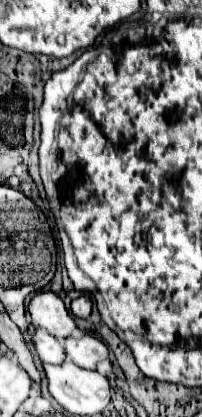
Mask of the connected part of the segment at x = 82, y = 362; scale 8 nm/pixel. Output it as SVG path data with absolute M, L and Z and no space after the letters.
M85 333L81 337L65 339L65 355L67 359L71 359L75 365L83 369L95 369L97 361L103 361L109 357L109 349L101 339Z

